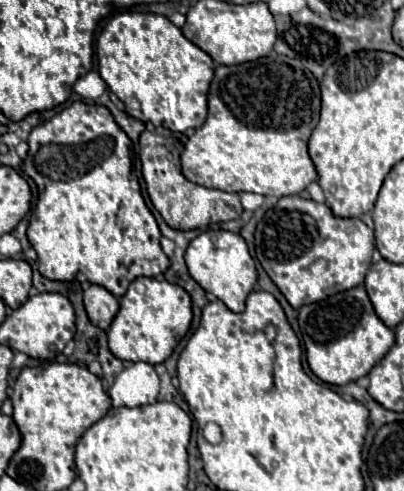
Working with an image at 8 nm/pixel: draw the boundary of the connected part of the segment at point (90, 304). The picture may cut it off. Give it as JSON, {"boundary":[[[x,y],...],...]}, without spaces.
{"boundary":[[[96,284],[84,290],[84,306],[90,316],[90,322],[98,324],[98,328],[102,330],[110,326],[112,318],[118,312],[118,300],[106,288],[96,286]]]}

